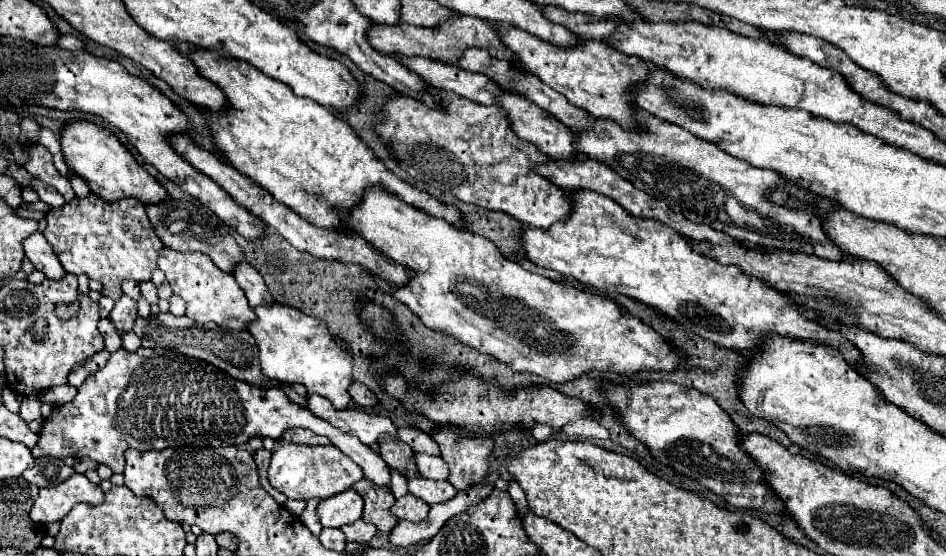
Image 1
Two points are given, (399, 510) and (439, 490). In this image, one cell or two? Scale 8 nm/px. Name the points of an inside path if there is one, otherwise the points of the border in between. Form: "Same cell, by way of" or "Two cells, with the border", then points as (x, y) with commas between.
Two cells, with the border (408, 492), (411, 493), (411, 495), (414, 495), (415, 497), (422, 499), (423, 501), (425, 501), (425, 503), (428, 503), (430, 506)

